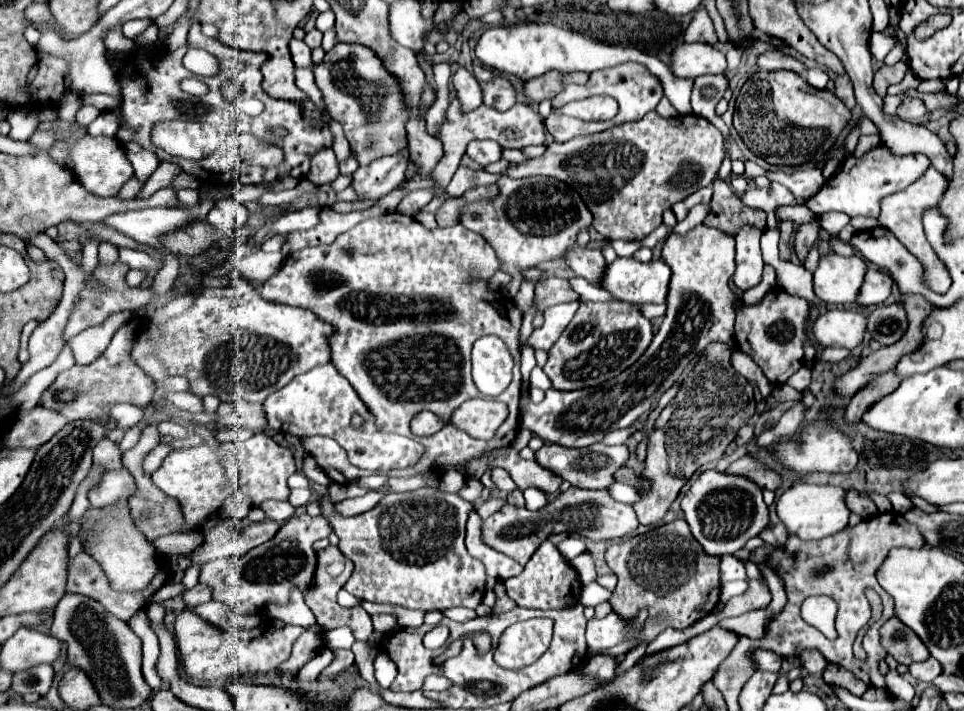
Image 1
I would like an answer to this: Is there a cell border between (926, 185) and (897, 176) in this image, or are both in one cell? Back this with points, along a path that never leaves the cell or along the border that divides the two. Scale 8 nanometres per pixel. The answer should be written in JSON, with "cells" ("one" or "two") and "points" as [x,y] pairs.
{"cells":"two","points":[[878,219],[881,202],[887,196],[903,191],[911,184],[914,184],[932,165]]}

